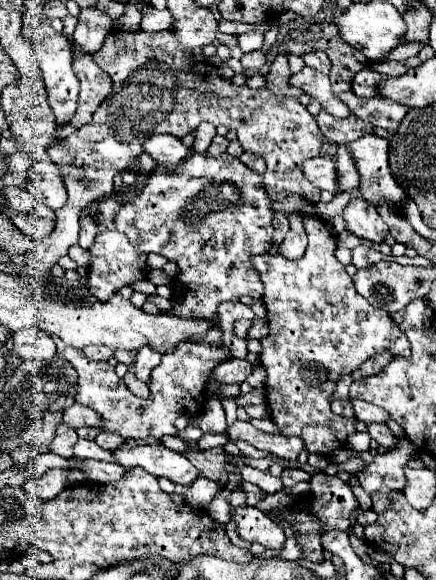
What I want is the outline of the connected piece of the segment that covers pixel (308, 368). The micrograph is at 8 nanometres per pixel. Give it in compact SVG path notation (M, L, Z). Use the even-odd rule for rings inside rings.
M307 218L305 230L309 236L309 246L299 260L285 260L279 254L263 254L251 258L251 264L259 272L265 286L263 302L267 306L267 322L271 330L269 336L261 338L263 352L259 354L259 362L267 372L267 408L271 410L271 418L277 424L279 432L285 436L299 436L305 442L309 454L329 458L333 450L345 448L347 436L355 432L355 418L339 418L331 414L329 404L333 400L337 382L345 374L359 370L365 360L381 352L409 358L411 348L407 336L399 330L395 320L357 294L351 276L345 272L345 266L339 264L339 260L335 258L337 242L325 222Z

